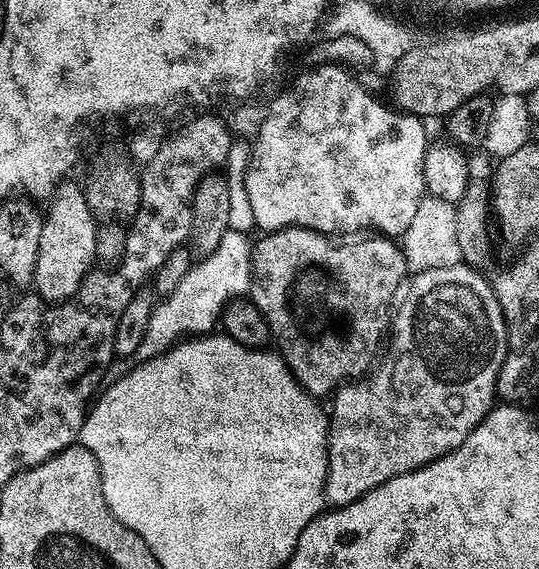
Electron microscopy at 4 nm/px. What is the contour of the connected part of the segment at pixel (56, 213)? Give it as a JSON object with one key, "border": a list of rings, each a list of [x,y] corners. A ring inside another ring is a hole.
{"border":[[[64,182],[51,197],[48,212],[44,216],[42,238],[38,242],[38,262],[34,266],[32,284],[39,299],[57,306],[71,301],[84,286],[84,279],[97,263],[97,217],[92,215],[85,189]]]}

